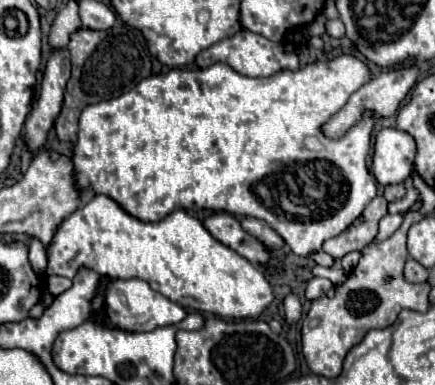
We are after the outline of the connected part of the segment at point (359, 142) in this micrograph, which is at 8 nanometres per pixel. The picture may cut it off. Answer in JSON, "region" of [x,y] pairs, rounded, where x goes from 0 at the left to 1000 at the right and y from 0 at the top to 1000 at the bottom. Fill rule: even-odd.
{"region":[[[784,140],[775,151],[761,151],[752,161],[715,161],[701,166],[697,177],[683,182],[641,182],[628,197],[614,203],[572,203],[572,197],[554,197],[549,187],[540,187],[526,166],[490,166],[480,177],[407,177],[393,182],[384,192],[366,192],[366,197],[343,197],[333,208],[324,208],[306,234],[287,239],[274,255],[260,255],[251,265],[228,265],[228,270],[209,270],[205,281],[195,281],[186,291],[182,306],[182,364],[172,374],[172,395],[168,395],[168,426],[177,442],[177,488],[191,499],[191,514],[214,504],[246,504],[255,509],[283,545],[292,545],[301,561],[329,571],[329,577],[361,577],[375,571],[389,551],[398,551],[411,530],[425,545],[490,545],[490,551],[526,551],[540,561],[582,561],[595,566],[605,577],[614,577],[655,629],[660,639],[687,660],[687,665],[706,665],[720,670],[733,691],[766,691],[766,670],[747,655],[738,655],[738,634],[756,618],[779,613],[789,597],[798,597],[811,571],[821,561],[834,556],[839,535],[862,514],[867,504],[867,478],[862,462],[853,457],[848,436],[844,436],[844,405],[853,390],[853,343],[857,343],[857,291],[839,291],[834,306],[807,327],[798,338],[793,353],[766,364],[752,358],[738,338],[738,327],[747,317],[756,317],[756,306],[766,296],[775,296],[793,265],[802,260],[802,249],[811,239],[821,239],[834,218],[844,218],[853,208],[853,182],[844,177],[844,166],[816,145],[802,140]]]}

